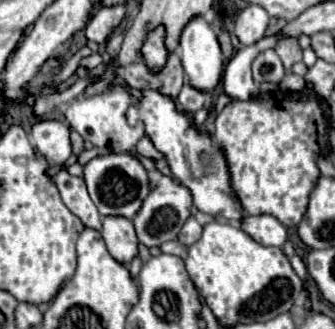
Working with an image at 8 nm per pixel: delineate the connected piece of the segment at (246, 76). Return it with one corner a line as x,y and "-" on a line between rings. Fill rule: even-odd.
271,35
267,39
257,41
251,47
243,47
227,63
225,75
223,75
223,89
231,99
243,99
245,101
245,99
251,99
259,93
259,89
257,89
257,85
249,73
249,67
251,67
251,61
255,59
255,55
269,49
269,47
275,47
275,41
277,41
277,35

